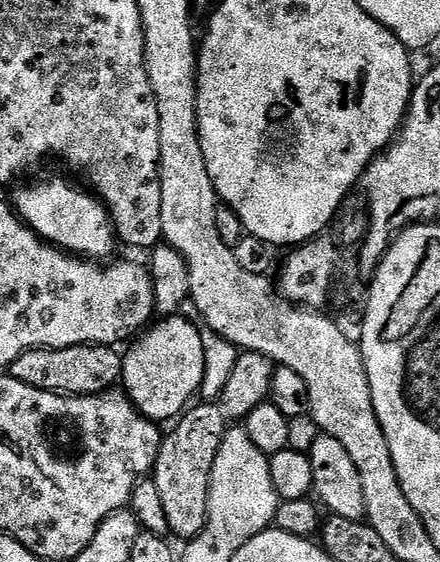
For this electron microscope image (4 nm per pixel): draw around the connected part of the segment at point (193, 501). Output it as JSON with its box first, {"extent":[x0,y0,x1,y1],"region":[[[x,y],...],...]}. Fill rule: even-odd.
{"extent":[154,352,277,539],"region":[[[241,352],[220,395],[204,403],[208,405],[193,404],[171,426],[172,434],[163,438],[156,460],[154,480],[166,509],[173,538],[191,539],[204,530],[208,521],[212,468],[223,439],[229,429],[243,422],[256,408],[269,400],[276,370],[277,366],[266,355]]]}

